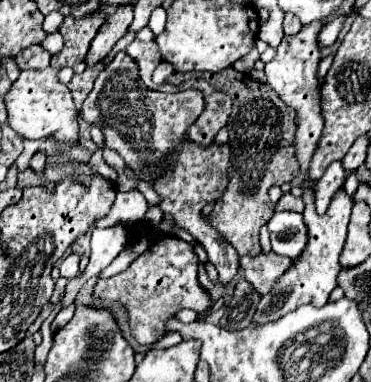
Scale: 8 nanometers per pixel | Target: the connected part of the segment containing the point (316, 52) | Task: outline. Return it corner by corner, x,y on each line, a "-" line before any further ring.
314,22
304,26
296,36
288,36
276,48
276,56
272,62
264,66
264,74
268,84
276,90
276,94
298,112
298,130
296,130
296,158
300,162
300,172
306,174
310,166
310,158
316,150
316,142
322,134
324,120
320,116
320,84
316,80
316,70
320,62
320,48
316,38
322,30
322,22

